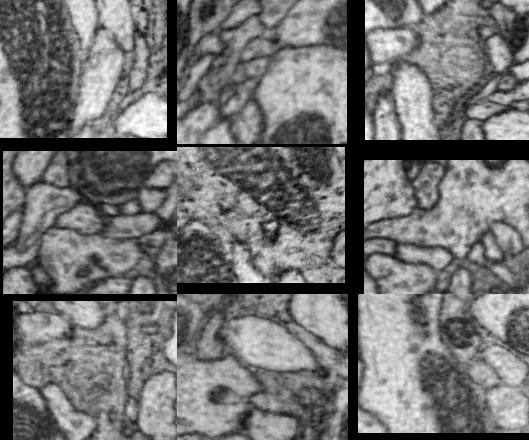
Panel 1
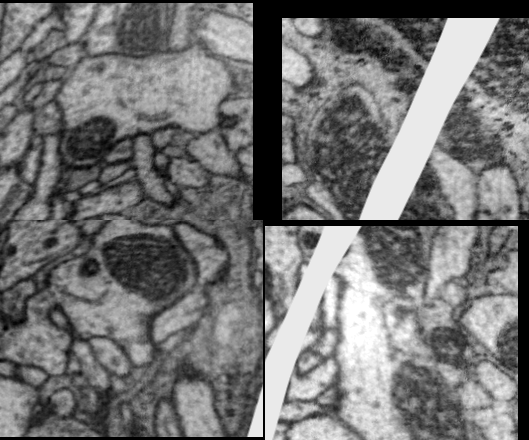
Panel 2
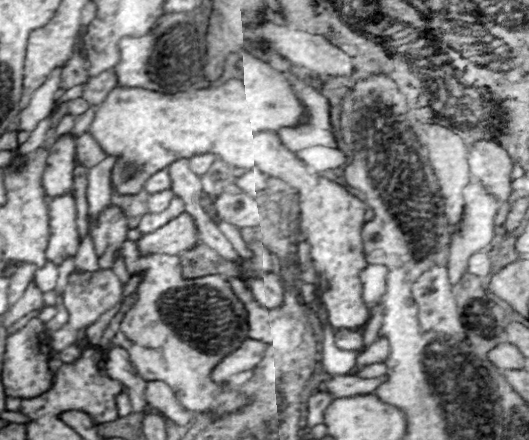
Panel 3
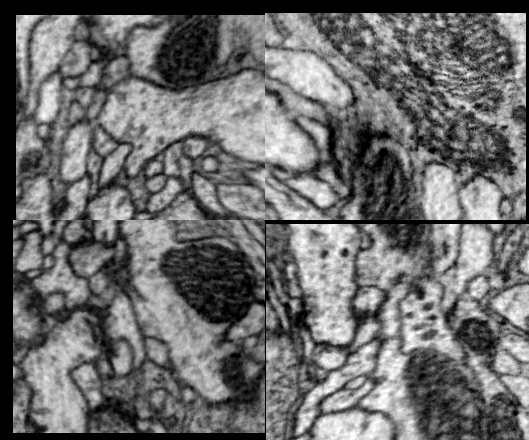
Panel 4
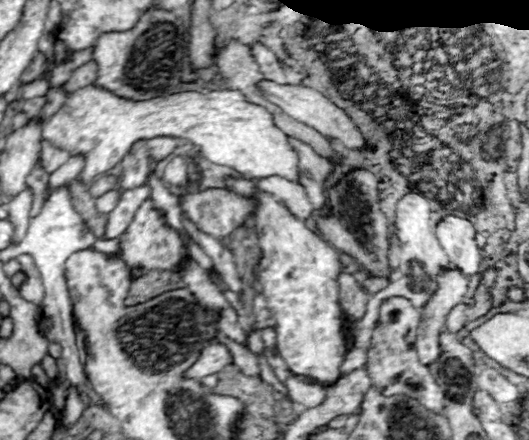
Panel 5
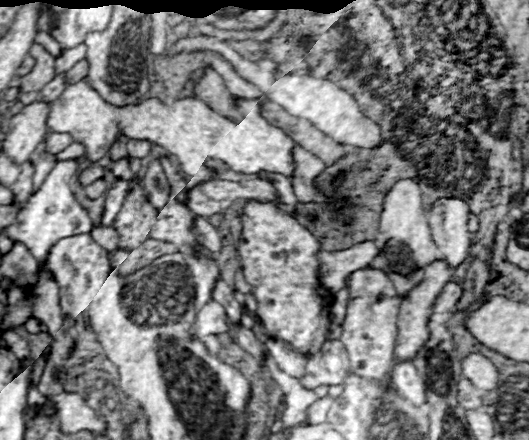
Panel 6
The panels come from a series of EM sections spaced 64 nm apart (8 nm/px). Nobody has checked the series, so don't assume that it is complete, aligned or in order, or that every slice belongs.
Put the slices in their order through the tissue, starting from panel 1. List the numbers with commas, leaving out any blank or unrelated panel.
1, 2, 3, 4, 5, 6

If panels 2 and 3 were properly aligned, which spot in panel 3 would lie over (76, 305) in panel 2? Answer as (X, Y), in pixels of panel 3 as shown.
(137, 354)

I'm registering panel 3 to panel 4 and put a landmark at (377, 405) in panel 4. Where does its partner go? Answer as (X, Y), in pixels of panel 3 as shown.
(398, 396)

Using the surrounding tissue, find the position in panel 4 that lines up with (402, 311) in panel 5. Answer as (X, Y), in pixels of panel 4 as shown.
(426, 284)

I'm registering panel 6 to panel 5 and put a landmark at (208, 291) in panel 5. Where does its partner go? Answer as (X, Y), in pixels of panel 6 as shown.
(196, 255)

